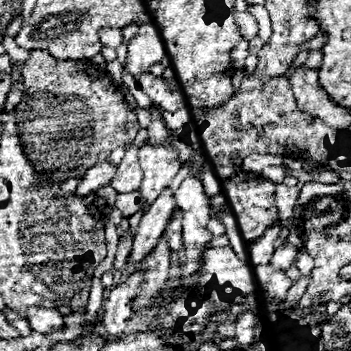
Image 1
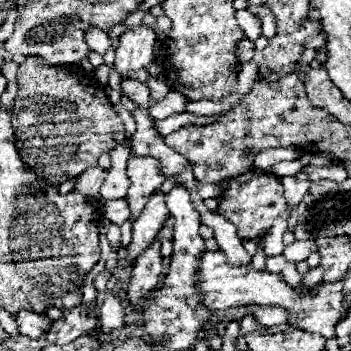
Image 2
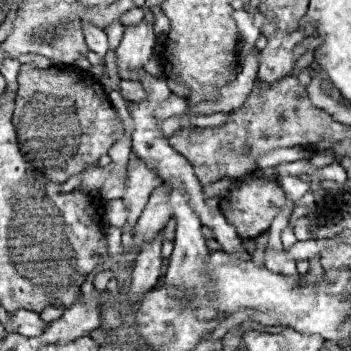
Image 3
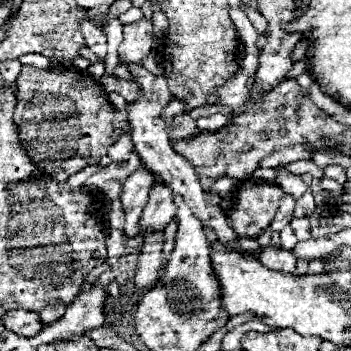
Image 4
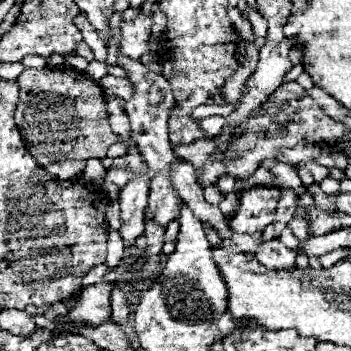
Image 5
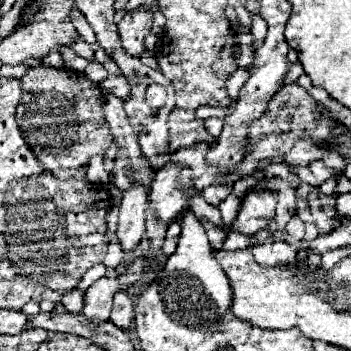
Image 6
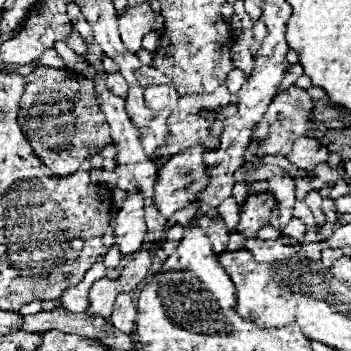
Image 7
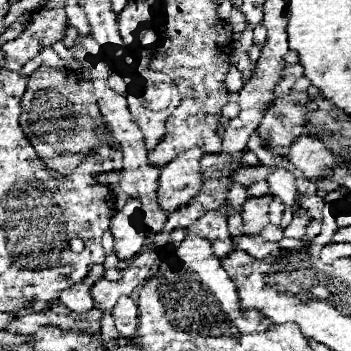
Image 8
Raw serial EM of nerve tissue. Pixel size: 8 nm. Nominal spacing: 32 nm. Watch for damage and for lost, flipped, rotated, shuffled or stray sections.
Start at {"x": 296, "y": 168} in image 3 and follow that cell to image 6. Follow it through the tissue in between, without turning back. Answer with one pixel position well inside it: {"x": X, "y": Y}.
{"x": 321, "y": 173}

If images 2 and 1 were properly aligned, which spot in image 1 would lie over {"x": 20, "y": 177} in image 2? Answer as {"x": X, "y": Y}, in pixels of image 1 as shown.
{"x": 27, "y": 173}

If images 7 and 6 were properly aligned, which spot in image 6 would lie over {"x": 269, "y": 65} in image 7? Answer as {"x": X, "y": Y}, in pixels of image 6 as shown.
{"x": 269, "y": 65}

